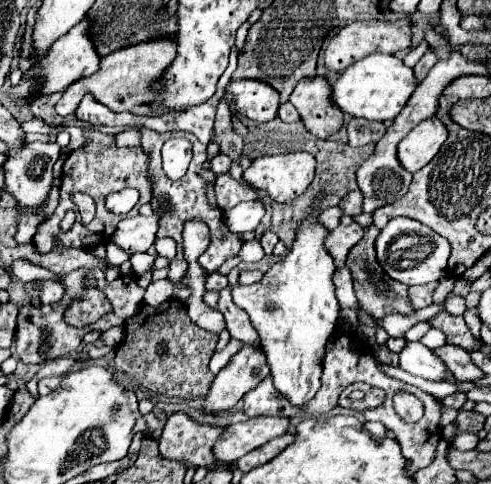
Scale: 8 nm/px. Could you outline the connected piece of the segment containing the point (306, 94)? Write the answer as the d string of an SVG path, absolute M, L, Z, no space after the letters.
M325 78L301 80L289 102L297 108L303 126L319 140L329 140L343 128L343 112L335 108L329 96L329 82Z

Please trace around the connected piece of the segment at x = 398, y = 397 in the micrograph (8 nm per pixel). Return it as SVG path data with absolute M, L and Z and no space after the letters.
M399 392L395 394L395 410L405 422L415 422L421 418L421 402L413 398L409 392Z

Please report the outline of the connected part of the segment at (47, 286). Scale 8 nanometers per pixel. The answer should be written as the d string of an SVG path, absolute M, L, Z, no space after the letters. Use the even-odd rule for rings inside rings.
M51 280L37 282L37 288L41 290L41 296L39 296L41 304L55 304L63 296L63 286L57 282L51 282Z

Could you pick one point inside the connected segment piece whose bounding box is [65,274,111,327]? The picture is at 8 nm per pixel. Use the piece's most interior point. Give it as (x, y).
(83, 311)

